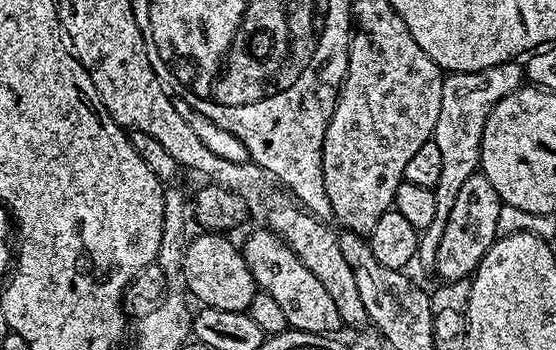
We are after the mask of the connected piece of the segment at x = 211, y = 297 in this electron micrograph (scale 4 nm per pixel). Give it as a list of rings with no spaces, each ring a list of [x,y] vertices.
[[[203,231],[200,237],[190,242],[186,247],[183,257],[182,280],[187,280],[186,292],[196,297],[203,307],[217,307],[221,311],[241,311],[247,312],[249,303],[253,303],[253,295],[257,291],[257,286],[249,267],[245,263],[240,246],[234,245],[229,238],[219,231]]]

